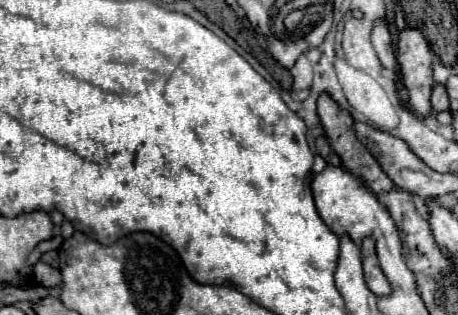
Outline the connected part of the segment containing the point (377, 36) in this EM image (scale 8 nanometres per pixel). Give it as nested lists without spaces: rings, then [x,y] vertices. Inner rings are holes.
[[[377,19],[373,23],[371,41],[373,41],[373,47],[379,55],[379,59],[381,59],[381,65],[395,71],[395,53],[393,53],[393,45],[391,45],[391,35],[389,35],[387,23],[383,19]]]

